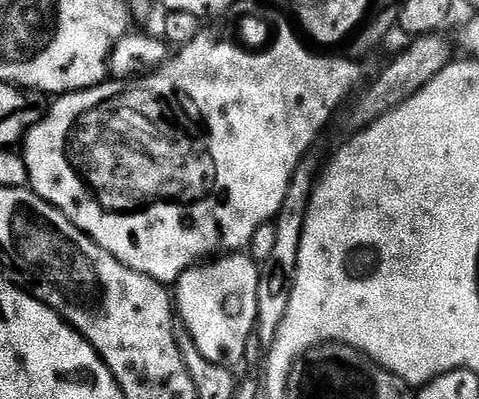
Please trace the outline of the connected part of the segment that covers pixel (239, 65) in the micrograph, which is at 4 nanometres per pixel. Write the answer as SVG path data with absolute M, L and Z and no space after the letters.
M281 26L276 33L276 51L272 51L272 55L264 55L264 59L248 59L248 55L240 55L236 47L224 47L224 43L216 43L209 35L199 32L190 45L179 48L168 62L151 75L105 81L85 91L69 91L66 95L53 98L42 121L38 121L38 125L34 125L34 129L30 129L22 140L28 187L35 195L42 197L42 201L59 209L78 230L90 236L119 263L165 285L175 284L184 271L189 271L217 252L243 252L257 229L275 220L282 209L282 201L286 201L286 189L292 184L298 165L311 152L308 150L315 145L316 138L331 121L332 114L343 105L344 98L348 94L351 96L361 86L361 64L357 60L349 57L331 59L328 53L315 55L300 44L301 36L297 35L290 28Z

